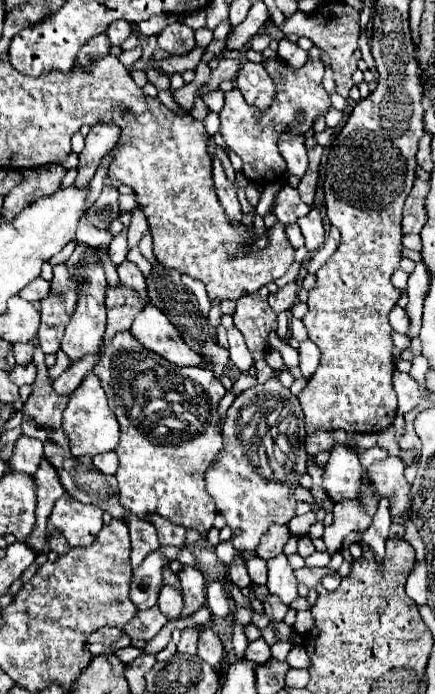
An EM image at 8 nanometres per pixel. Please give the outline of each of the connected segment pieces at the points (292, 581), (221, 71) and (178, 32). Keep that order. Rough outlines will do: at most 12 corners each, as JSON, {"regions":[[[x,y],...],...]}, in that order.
{"regions":[[[286,555],[268,563],[268,591],[290,605],[298,581]],[[220,59],[212,79],[198,97],[216,91],[224,79],[234,79],[240,69],[238,59]],[[172,23],[158,35],[158,45],[172,55],[196,47],[194,31]]]}

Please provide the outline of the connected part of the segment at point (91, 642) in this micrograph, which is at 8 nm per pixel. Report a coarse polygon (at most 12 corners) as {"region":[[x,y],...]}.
{"region":[[118,627],[90,635],[86,649],[92,657],[116,653],[130,645]]}

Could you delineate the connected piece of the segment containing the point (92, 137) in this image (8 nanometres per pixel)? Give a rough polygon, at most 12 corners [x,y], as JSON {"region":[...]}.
{"region":[[94,125],[80,153],[74,187],[86,187],[118,141],[118,127]]}

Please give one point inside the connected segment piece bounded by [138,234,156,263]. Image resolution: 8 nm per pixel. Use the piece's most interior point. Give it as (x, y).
(145, 245)

